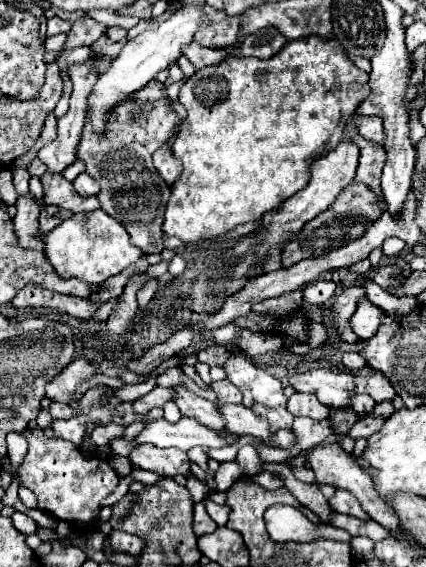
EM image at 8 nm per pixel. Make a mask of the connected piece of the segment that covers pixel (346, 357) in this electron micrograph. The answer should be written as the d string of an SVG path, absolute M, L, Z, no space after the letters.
M347 351L347 353L343 353L343 365L347 369L363 369L365 367L365 359L359 353Z

